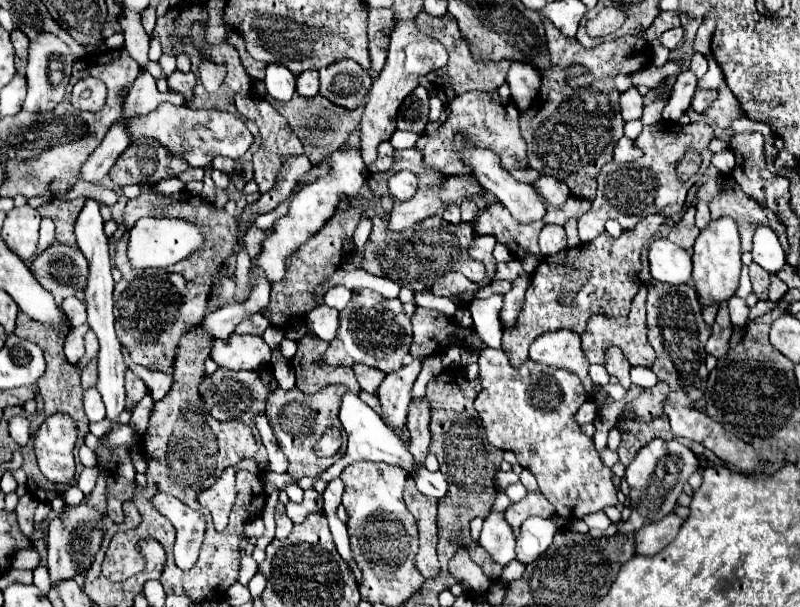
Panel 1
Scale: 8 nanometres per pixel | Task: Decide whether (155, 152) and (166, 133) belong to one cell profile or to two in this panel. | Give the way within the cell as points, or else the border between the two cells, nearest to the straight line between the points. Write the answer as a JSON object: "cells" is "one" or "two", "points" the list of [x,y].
{"cells":"two","points":[[133,139],[157,139],[160,144],[163,144],[175,155],[183,156],[188,161],[190,168]]}

